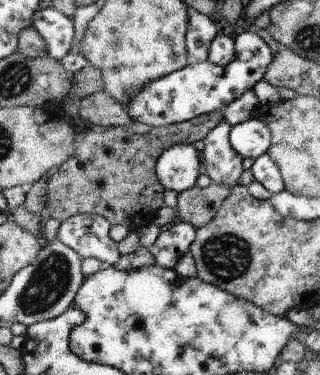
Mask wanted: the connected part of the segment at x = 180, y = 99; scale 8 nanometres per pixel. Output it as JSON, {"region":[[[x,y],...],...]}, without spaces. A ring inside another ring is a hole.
{"region":[[[240,28],[234,31],[235,55],[230,64],[221,67],[206,60],[187,65],[176,72],[164,75],[145,84],[125,104],[132,121],[151,127],[192,120],[196,116],[215,110],[223,111],[227,104],[250,90],[266,73],[274,52],[257,34],[257,29]]]}

